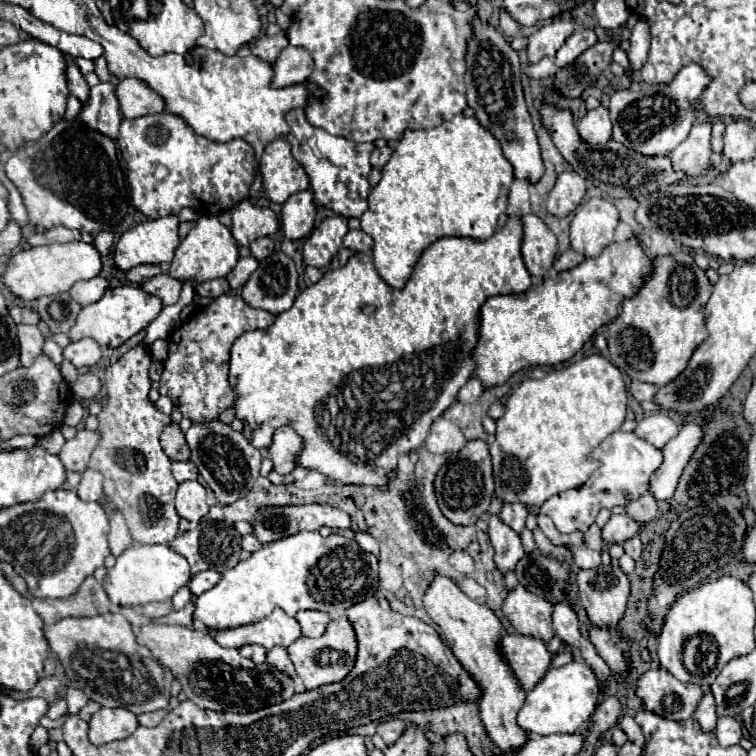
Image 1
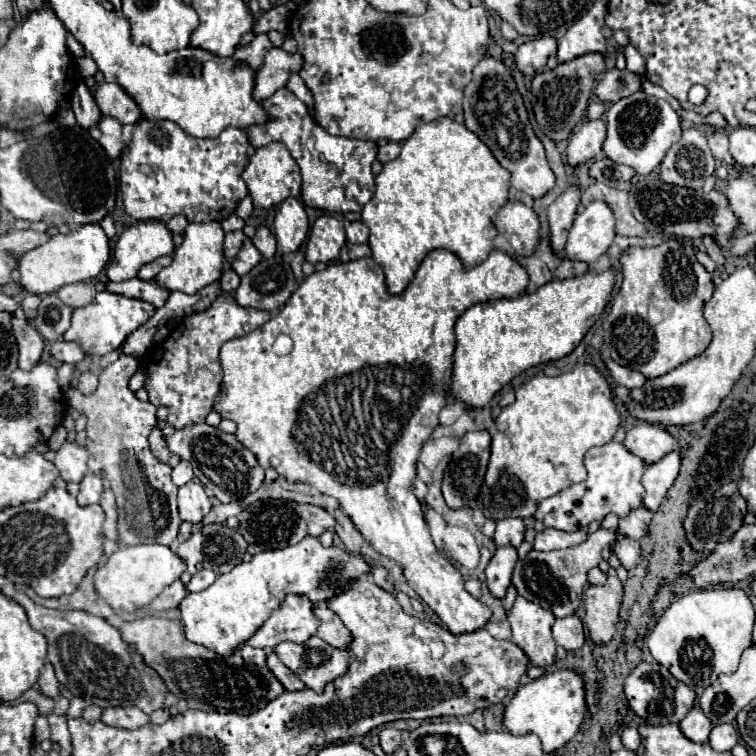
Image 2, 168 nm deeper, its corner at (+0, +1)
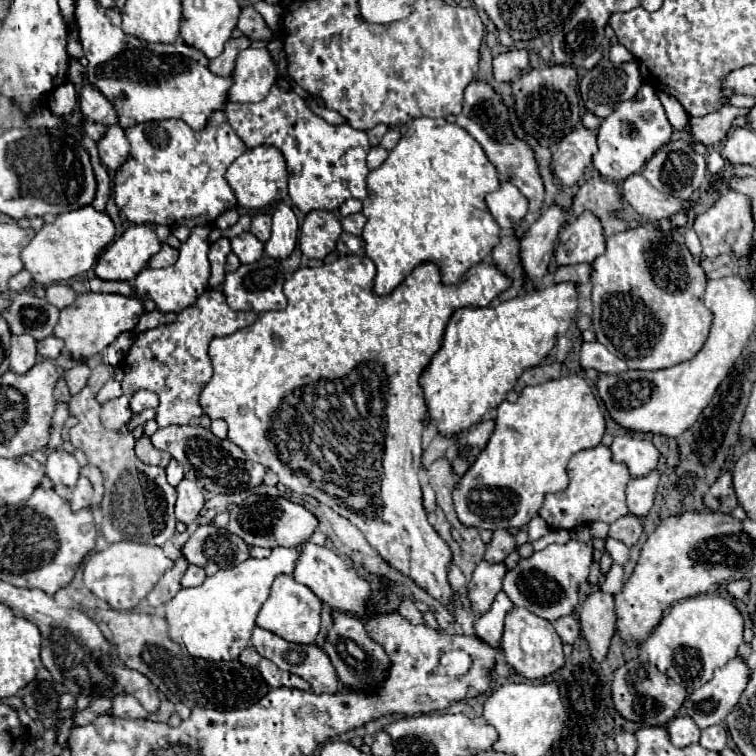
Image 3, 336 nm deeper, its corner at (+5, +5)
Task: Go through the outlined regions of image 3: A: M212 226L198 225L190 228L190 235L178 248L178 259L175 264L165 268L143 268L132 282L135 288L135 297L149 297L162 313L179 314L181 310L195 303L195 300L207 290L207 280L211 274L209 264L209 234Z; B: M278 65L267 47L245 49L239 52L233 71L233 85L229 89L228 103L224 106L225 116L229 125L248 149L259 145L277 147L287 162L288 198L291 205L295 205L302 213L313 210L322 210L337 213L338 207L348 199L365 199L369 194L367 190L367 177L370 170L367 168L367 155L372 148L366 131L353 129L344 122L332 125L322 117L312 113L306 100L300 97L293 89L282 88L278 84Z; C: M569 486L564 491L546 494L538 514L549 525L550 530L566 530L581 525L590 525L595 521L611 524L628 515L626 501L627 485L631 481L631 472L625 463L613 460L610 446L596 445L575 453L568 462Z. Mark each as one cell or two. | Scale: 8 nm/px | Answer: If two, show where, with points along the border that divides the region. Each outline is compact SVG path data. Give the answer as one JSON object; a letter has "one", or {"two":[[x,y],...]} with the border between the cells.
{"A":"one","B":{"two":[[277,84],[263,98],[257,101],[228,101]]},"C":"one"}

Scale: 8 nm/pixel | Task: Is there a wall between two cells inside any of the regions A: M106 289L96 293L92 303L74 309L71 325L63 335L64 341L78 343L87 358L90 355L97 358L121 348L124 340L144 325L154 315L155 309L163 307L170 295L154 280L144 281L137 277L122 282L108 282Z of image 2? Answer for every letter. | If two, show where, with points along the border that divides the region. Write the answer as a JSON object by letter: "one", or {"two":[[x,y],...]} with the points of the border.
{"A":{"two":[[107,289],[109,292],[116,294],[141,298],[155,308]]}}

